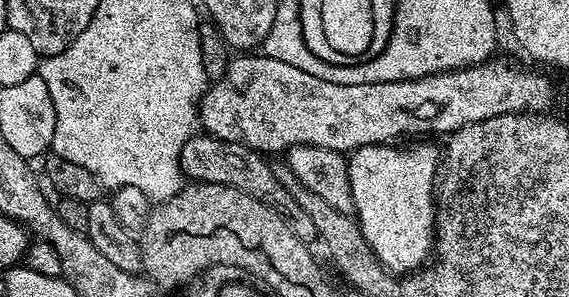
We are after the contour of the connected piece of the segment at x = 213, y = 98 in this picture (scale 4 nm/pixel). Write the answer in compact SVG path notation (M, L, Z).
M237 55L230 60L226 73L218 81L212 82L201 94L199 102L199 125L210 137L218 137L220 141L230 141L232 145L244 145L246 149L254 150L262 155L288 151L295 145L315 145L318 148L334 149L344 155L352 154L355 149L364 145L383 145L396 142L396 137L404 133L445 133L451 135L471 123L479 123L483 119L495 119L508 113L531 113L541 115L553 101L553 89L549 81L541 73L532 73L529 69L520 69L517 65L508 65L505 61L490 59L479 65L469 65L466 69L450 69L447 73L435 73L431 77L416 77L413 81L380 81L379 83L359 83L355 85L340 85L327 79L319 79L315 75L307 75L307 71L299 71L299 67L291 67L291 63L283 63L274 57L264 55Z

